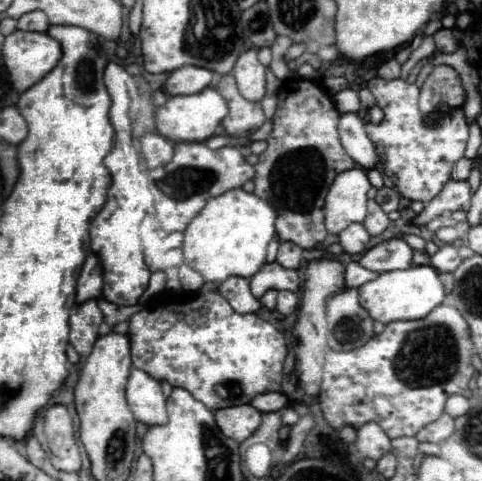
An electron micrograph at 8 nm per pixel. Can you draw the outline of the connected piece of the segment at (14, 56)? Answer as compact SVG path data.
M13 31L3 43L10 83L19 93L41 81L61 59L59 43L47 33Z

